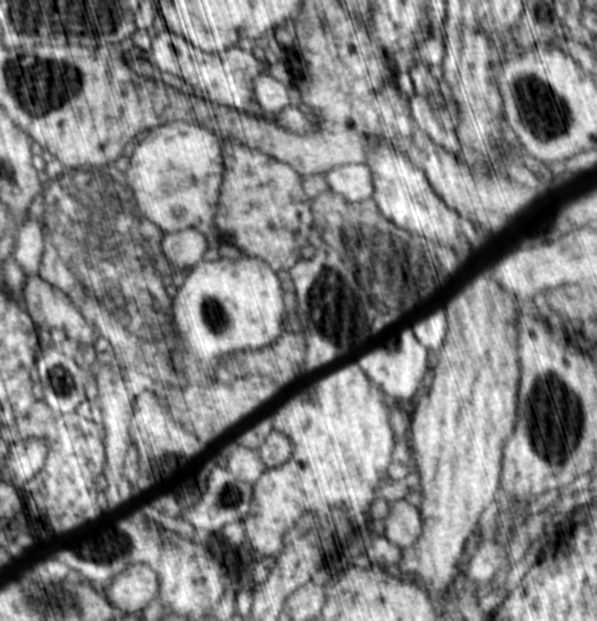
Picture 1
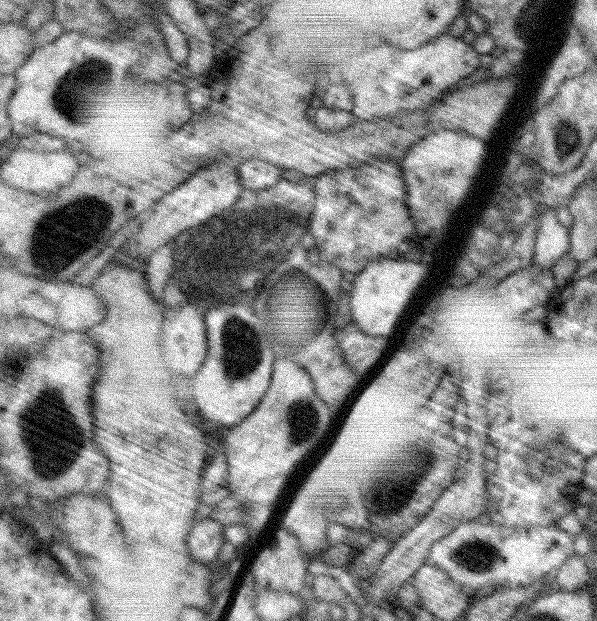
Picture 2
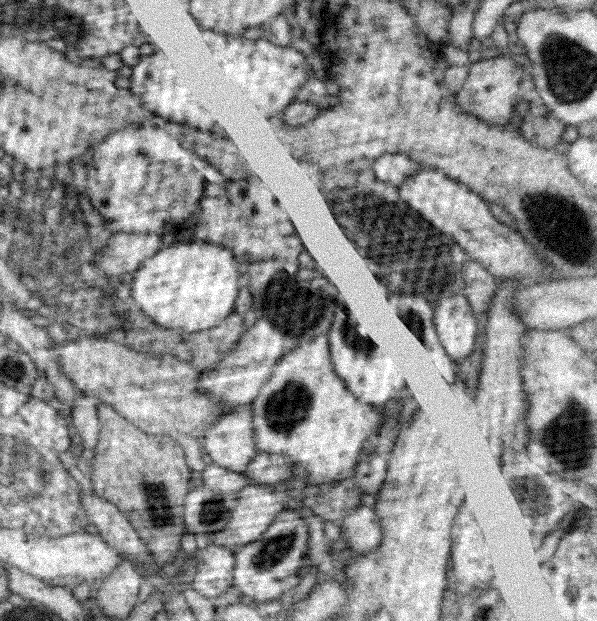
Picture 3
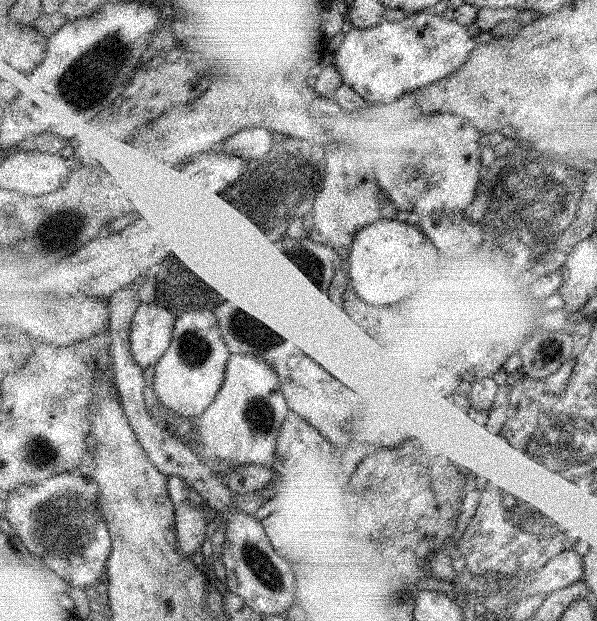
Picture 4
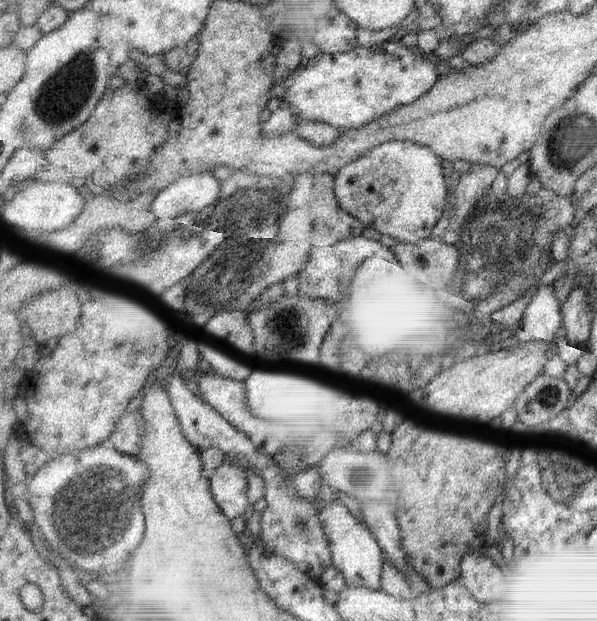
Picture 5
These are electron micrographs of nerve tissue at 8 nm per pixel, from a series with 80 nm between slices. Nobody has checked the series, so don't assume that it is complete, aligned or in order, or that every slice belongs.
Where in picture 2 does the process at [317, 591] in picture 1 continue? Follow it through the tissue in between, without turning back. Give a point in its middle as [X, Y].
[274, 608]

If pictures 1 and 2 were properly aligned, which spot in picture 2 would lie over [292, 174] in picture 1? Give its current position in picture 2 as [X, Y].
[330, 173]

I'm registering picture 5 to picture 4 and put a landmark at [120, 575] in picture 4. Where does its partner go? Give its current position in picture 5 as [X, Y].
[150, 558]

